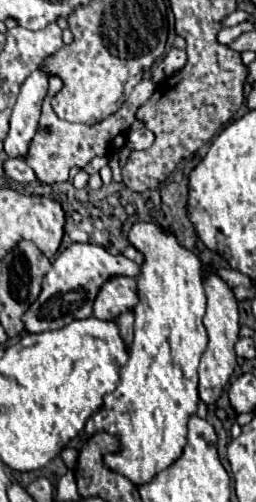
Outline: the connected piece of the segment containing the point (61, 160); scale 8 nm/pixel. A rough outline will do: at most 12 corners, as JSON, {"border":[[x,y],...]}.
{"border":[[143,79],[111,117],[93,125],[55,115],[45,97],[25,163],[41,183],[111,157],[137,109],[153,95]]}

